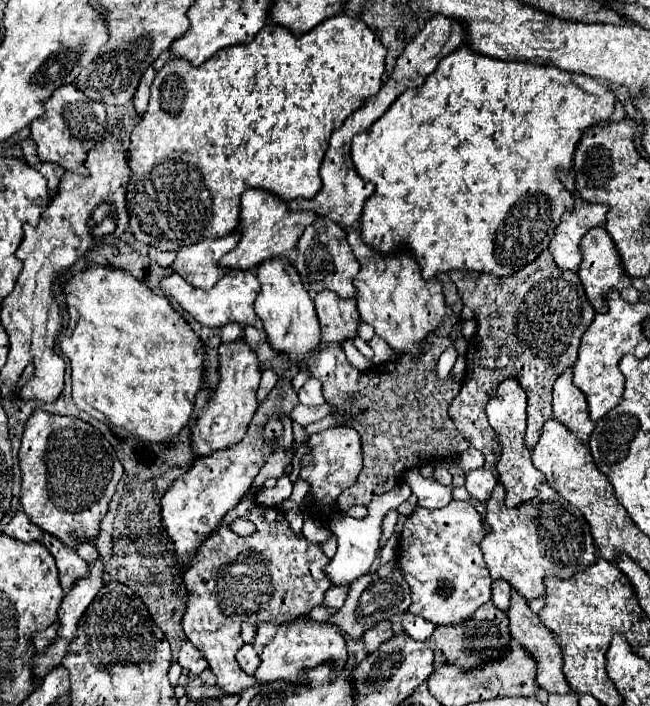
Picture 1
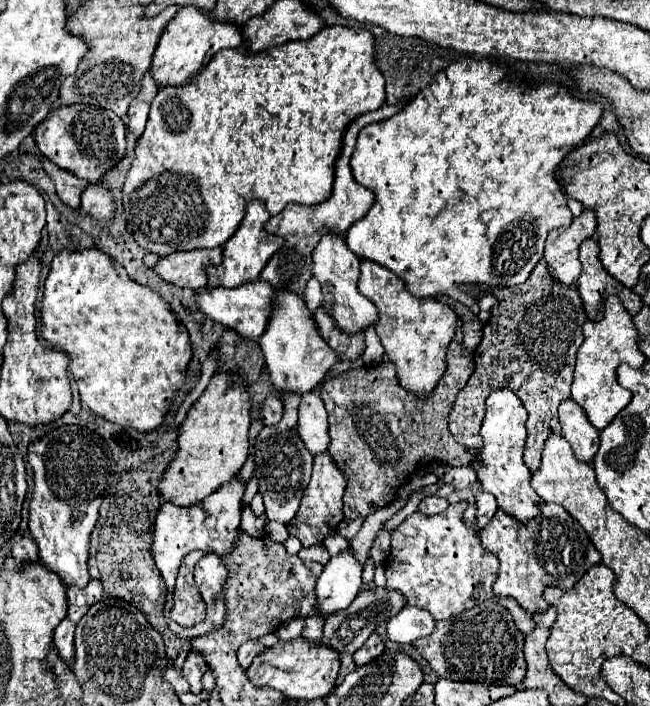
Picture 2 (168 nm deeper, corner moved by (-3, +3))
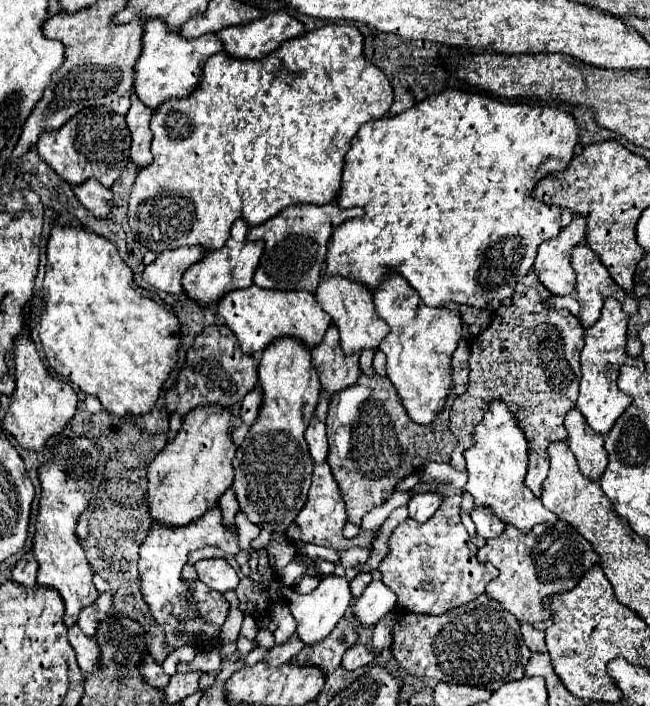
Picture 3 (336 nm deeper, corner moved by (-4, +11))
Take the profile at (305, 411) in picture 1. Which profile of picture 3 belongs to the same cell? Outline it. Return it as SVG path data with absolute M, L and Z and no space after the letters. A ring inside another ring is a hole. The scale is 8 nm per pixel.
M254 388L252 392L248 392L248 396L242 400L242 408L240 408L240 418L244 424L252 424L256 420L258 408L262 404L262 396L260 396L260 388Z

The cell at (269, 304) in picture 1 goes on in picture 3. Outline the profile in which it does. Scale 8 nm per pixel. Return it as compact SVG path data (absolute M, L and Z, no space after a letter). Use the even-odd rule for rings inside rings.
M292 338L274 340L266 352L262 352L260 366L258 366L258 382L262 388L262 406L258 412L256 422L250 426L250 432L246 434L246 440L238 446L238 452L232 460L234 466L234 492L236 500L240 504L240 512L258 528L266 528L270 534L282 532L286 534L288 526L294 522L298 512L304 508L308 500L308 488L312 478L314 462L308 454L308 444L304 440L304 432L314 416L318 396L320 396L320 384L318 376L314 372L314 366L310 366L310 350Z

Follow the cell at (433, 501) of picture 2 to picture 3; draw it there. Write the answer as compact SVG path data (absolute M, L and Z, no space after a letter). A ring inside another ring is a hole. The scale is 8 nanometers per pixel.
M424 492L424 494L416 494L410 502L408 502L408 512L410 518L416 522L426 522L440 506L442 498L434 492Z

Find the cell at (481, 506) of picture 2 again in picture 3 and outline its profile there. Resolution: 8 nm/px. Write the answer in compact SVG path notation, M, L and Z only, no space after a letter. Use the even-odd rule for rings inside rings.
M474 508L472 510L472 520L476 524L476 532L484 538L484 540L490 540L494 536L500 536L502 530L504 530L504 524L494 520L494 516L490 516L490 512L482 512L482 508Z

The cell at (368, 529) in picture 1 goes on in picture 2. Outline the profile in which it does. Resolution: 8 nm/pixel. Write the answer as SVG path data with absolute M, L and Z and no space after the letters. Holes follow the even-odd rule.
M353 548L341 550L325 564L317 580L317 608L321 614L333 614L347 608L363 584L363 564L355 558Z

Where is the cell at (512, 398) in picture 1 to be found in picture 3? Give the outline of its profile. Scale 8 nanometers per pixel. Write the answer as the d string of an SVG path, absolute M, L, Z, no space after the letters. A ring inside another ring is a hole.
M494 400L484 414L482 422L472 432L474 444L464 452L468 482L464 490L474 496L474 506L486 506L504 524L512 524L524 534L528 534L536 524L554 524L558 518L542 506L542 502L524 486L524 476L528 470L528 442L524 432L518 428L512 412Z

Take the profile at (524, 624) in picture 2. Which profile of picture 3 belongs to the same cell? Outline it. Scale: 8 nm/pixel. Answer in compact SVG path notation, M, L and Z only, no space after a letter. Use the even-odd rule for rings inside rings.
M522 624L522 638L526 642L526 646L530 648L530 652L546 652L546 644L544 644L544 632L536 630L530 624Z

